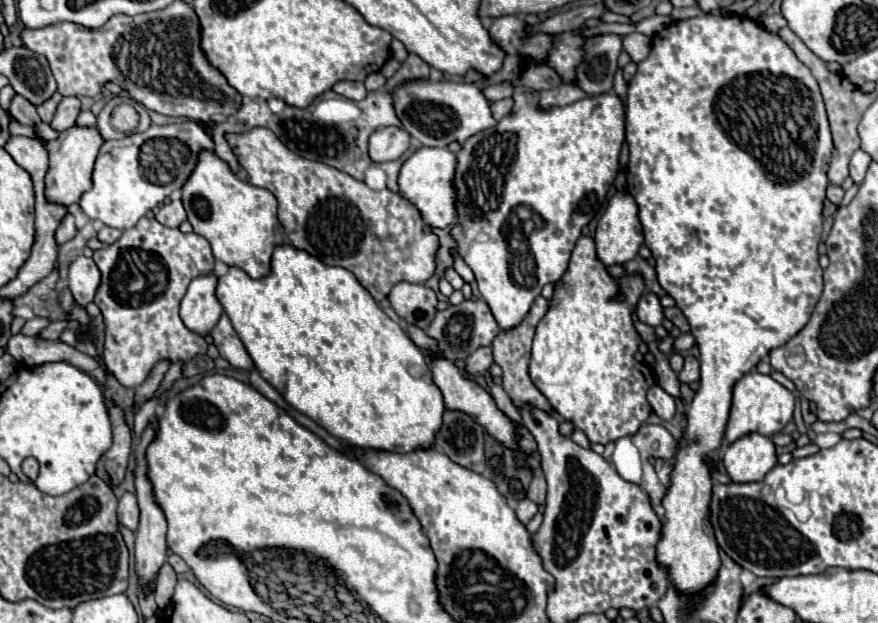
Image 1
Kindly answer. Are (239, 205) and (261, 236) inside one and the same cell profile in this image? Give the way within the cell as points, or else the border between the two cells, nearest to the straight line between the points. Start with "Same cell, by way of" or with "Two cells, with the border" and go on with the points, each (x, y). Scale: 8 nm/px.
Same cell, by way of (245, 217)

